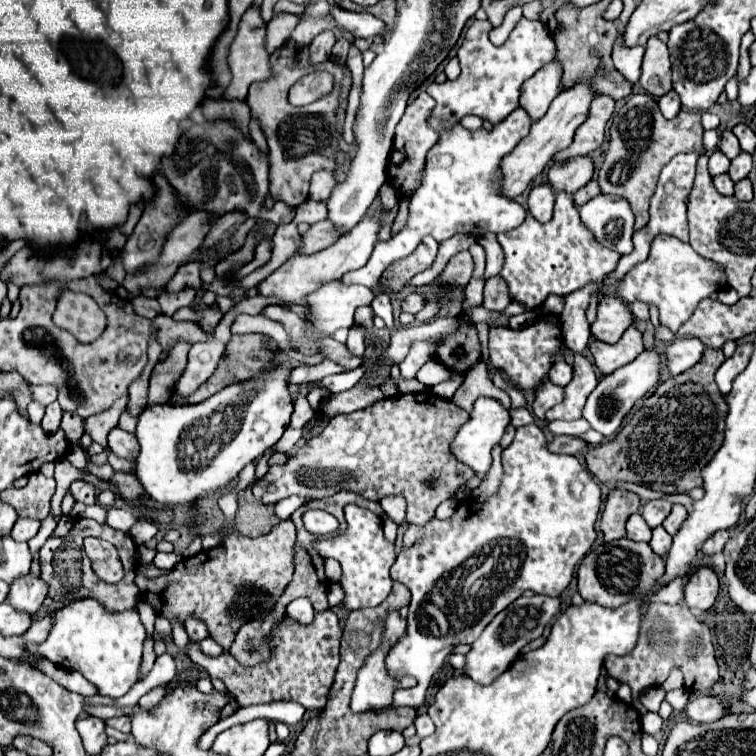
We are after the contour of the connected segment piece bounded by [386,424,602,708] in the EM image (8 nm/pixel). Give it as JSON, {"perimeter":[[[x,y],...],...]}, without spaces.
{"perimeter":[[[536,424],[516,430],[514,442],[502,452],[502,466],[504,478],[496,496],[486,502],[468,498],[458,504],[452,518],[432,518],[426,526],[410,524],[404,534],[402,550],[390,568],[390,576],[394,582],[404,584],[412,592],[412,600],[406,618],[406,634],[388,650],[386,670],[392,678],[414,676],[418,684],[394,690],[392,704],[386,708],[420,708],[432,676],[440,670],[444,658],[454,650],[454,646],[472,644],[492,618],[512,604],[524,590],[548,596],[562,594],[574,576],[574,568],[596,540],[594,524],[602,506],[600,484],[576,456],[550,452],[548,440]]]}

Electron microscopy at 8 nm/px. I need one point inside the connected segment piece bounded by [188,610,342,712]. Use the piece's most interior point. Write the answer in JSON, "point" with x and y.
{"point":[304,659]}

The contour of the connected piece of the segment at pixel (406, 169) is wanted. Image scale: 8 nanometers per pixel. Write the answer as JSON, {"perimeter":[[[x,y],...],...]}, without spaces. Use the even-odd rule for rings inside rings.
{"perimeter":[[[420,92],[414,102],[408,104],[402,120],[396,126],[396,140],[394,140],[394,150],[390,156],[390,166],[388,166],[388,176],[394,188],[402,196],[412,196],[414,188],[418,188],[418,176],[422,174],[422,164],[426,160],[426,152],[438,142],[438,134],[428,126],[428,116],[434,108],[434,100],[426,94]]]}

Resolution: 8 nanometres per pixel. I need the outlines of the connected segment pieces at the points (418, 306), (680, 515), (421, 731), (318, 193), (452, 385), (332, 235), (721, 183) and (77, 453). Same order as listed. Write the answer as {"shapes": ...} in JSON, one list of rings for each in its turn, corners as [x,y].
{"shapes":[[[[410,292],[404,302],[402,302],[402,310],[406,312],[412,312],[412,314],[418,314],[426,304],[426,298],[420,294],[420,292]]],[[[674,504],[670,516],[664,520],[664,528],[674,536],[680,530],[680,526],[684,524],[686,518],[688,518],[688,510],[682,504]]],[[[420,714],[418,718],[416,718],[416,734],[420,736],[420,738],[426,738],[426,736],[430,736],[432,732],[434,732],[434,722],[430,720],[430,716],[428,714]]],[[[320,170],[320,172],[316,172],[316,174],[312,176],[308,198],[310,198],[310,200],[316,200],[316,202],[328,200],[328,196],[330,196],[332,190],[336,188],[336,184],[338,184],[338,182],[334,180],[334,176],[332,176],[330,172]]],[[[452,372],[452,378],[450,378],[450,380],[446,380],[446,382],[442,382],[442,384],[436,384],[436,386],[432,386],[430,390],[432,390],[438,398],[452,400],[452,396],[454,396],[454,392],[458,390],[458,386],[462,384],[462,380],[464,380],[464,376],[456,376],[456,372]]],[[[330,220],[316,222],[302,236],[302,254],[314,254],[318,250],[324,250],[324,248],[332,246],[340,236],[342,236],[342,232]]],[[[720,174],[720,176],[714,176],[714,186],[716,190],[722,194],[722,196],[732,196],[732,190],[734,190],[734,182],[728,174]]],[[[70,446],[66,458],[68,458],[70,464],[76,466],[76,468],[84,468],[84,466],[88,464],[88,454],[86,454],[80,446]]]]}

